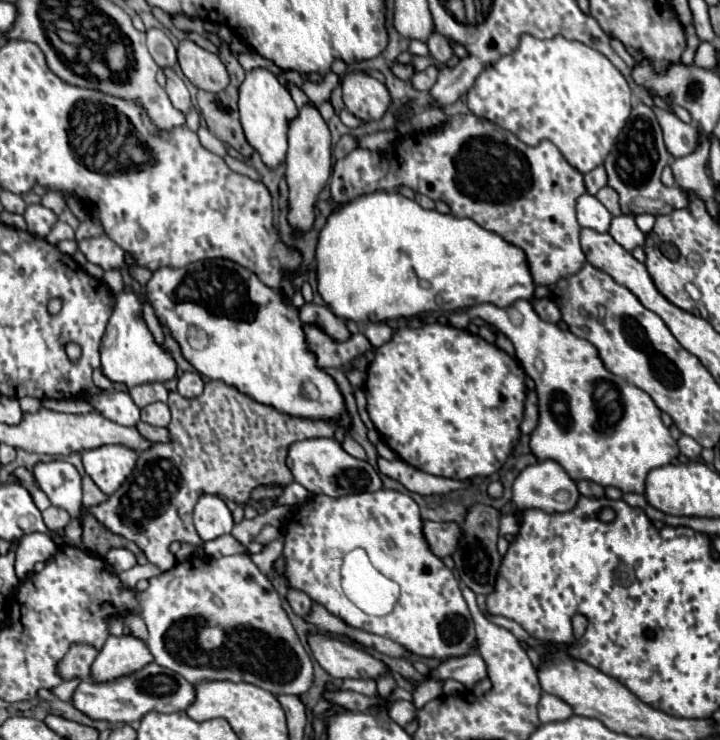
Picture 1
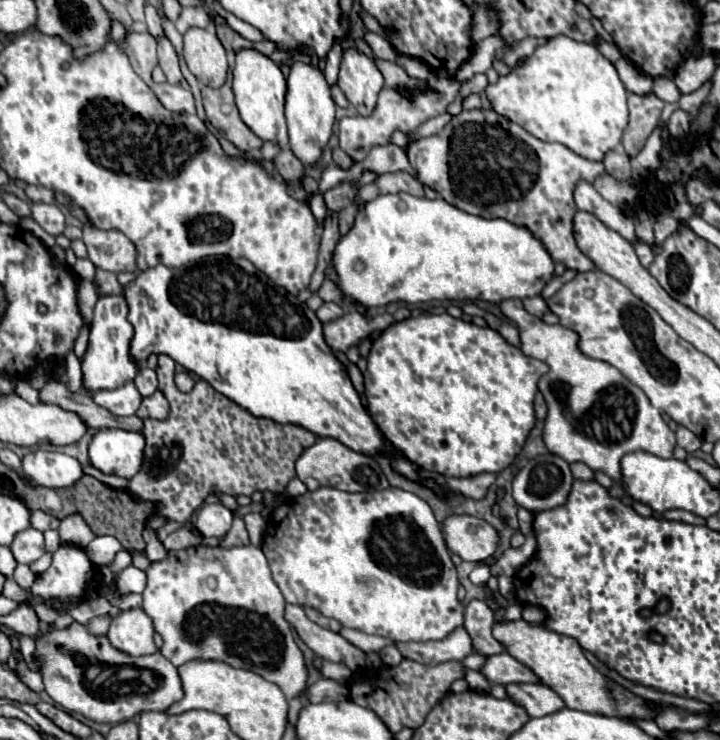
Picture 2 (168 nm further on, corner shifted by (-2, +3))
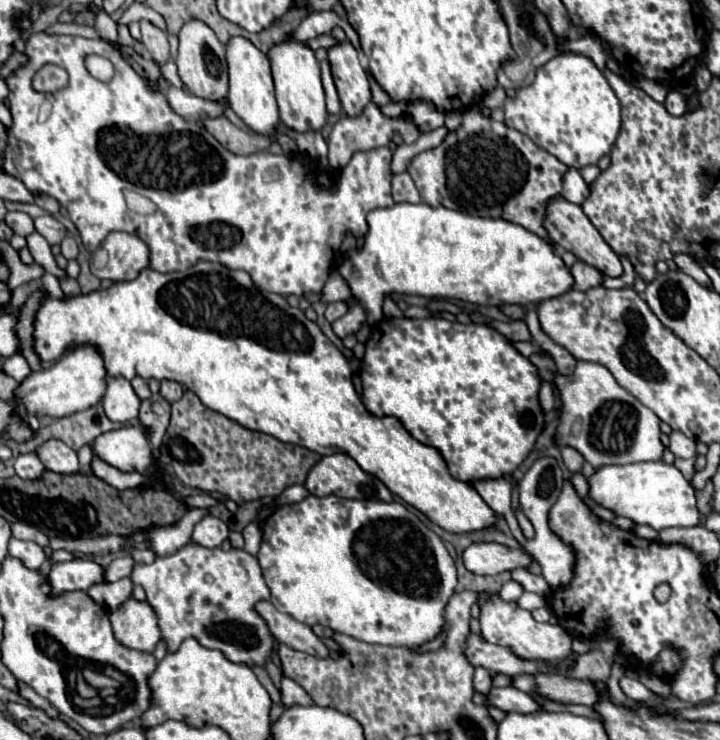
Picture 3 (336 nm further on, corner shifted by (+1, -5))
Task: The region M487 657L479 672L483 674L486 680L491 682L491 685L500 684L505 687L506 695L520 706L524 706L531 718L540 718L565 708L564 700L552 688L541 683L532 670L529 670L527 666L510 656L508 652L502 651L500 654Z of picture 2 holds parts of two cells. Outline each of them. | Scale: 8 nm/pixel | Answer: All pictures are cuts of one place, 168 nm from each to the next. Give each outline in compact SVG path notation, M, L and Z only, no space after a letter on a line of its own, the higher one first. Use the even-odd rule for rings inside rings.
M502 651L500 654L487 657L479 672L491 682L491 685L500 684L506 687L512 683L541 683L532 670L510 656L508 652Z
M512 683L505 690L509 698L524 706L531 718L540 718L565 708L564 700L544 683Z

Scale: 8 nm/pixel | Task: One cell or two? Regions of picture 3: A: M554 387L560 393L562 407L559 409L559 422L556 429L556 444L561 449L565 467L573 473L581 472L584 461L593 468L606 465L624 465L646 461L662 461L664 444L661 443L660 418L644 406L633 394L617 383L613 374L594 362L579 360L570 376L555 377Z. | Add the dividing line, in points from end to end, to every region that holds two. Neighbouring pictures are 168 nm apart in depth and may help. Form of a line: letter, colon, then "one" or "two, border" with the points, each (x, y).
A: two, border (560, 447), (562, 445), (572, 446), (584, 460)

